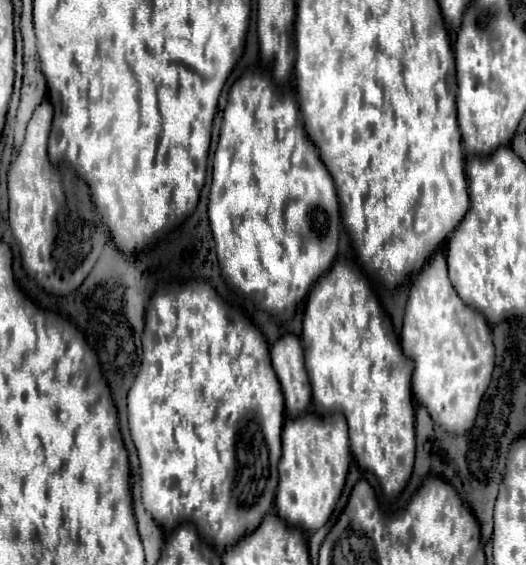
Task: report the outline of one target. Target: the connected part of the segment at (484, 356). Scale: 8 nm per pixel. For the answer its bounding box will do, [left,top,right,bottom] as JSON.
[400,254,494,434]

